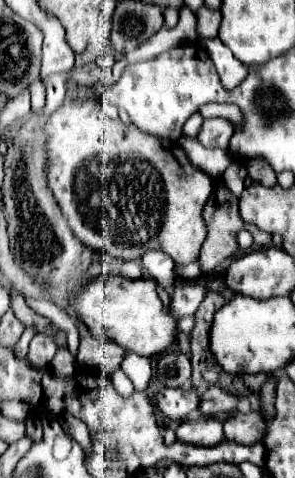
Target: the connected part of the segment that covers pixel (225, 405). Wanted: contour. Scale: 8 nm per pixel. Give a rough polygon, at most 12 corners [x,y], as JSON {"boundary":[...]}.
{"boundary":[[220,387],[202,393],[200,415],[220,419],[236,411],[236,395]]}

